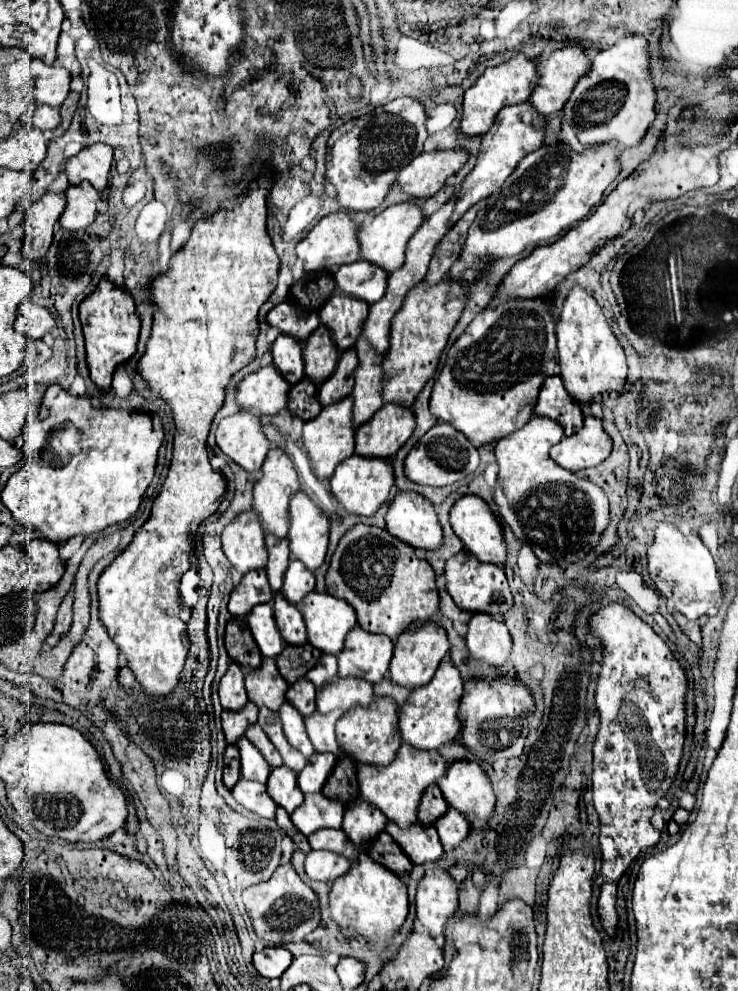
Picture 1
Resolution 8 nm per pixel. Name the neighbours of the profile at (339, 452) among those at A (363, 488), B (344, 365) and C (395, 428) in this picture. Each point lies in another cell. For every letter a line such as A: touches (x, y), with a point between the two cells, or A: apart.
A: touches (340, 462)
B: touches (336, 401)
C: touches (354, 440)

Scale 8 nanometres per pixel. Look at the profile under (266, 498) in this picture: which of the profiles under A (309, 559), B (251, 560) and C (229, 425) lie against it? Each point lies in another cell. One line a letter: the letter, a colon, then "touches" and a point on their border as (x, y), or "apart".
A: touches (289, 511)
B: touches (259, 518)
C: touches (263, 461)

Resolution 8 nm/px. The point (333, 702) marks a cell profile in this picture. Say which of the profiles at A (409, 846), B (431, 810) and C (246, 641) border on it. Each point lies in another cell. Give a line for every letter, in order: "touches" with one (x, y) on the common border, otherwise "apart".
A: apart
B: apart
C: apart

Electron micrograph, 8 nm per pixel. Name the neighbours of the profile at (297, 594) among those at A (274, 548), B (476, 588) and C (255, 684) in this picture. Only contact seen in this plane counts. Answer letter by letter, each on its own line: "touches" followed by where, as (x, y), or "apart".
A: touches (284, 574)
B: apart
C: apart

